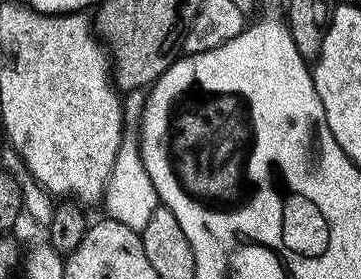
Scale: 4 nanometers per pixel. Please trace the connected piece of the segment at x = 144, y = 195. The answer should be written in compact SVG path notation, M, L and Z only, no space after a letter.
M138 90L124 97L125 133L121 135L119 154L115 156L115 166L111 170L111 178L105 187L103 208L106 208L108 219L123 222L123 226L131 226L131 230L142 232L155 210L159 206L157 191L151 182L151 174L147 174L147 166L143 164L141 153L141 115L145 109L146 93Z

